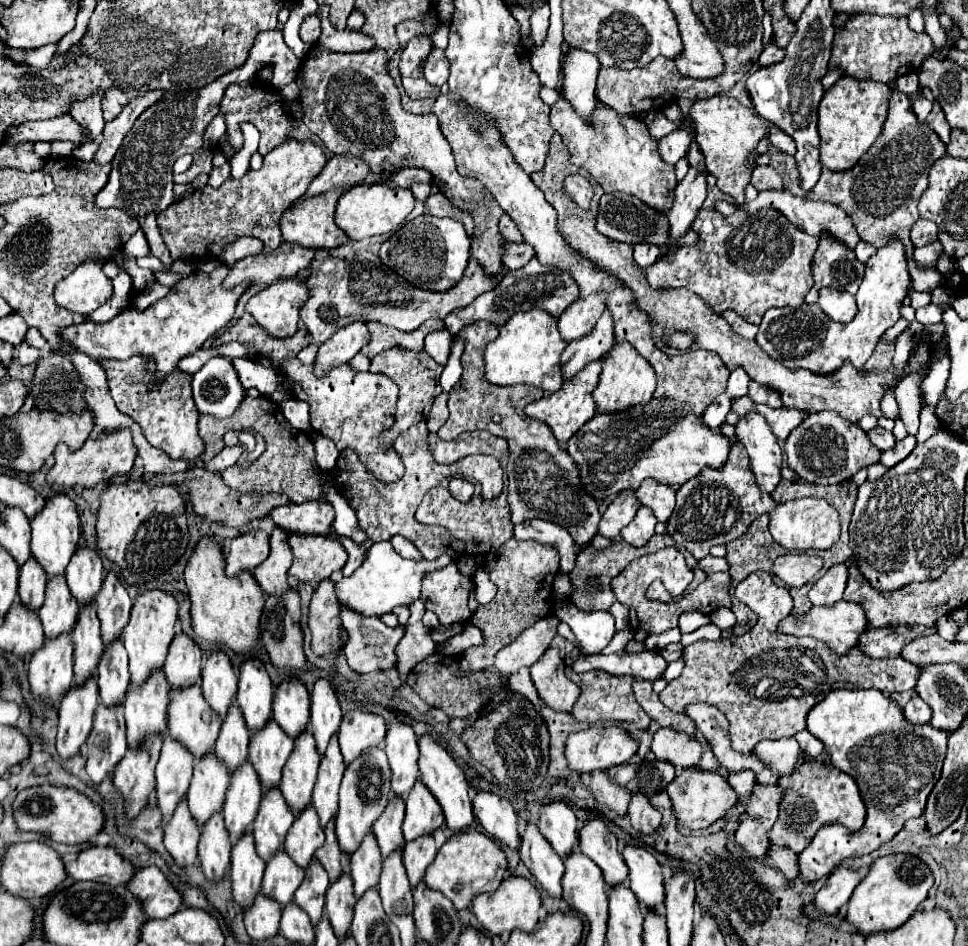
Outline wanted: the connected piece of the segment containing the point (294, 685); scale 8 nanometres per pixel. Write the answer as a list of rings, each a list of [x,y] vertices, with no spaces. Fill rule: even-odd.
[[[295,676],[283,680],[273,696],[273,718],[291,736],[299,736],[309,724],[309,692]]]

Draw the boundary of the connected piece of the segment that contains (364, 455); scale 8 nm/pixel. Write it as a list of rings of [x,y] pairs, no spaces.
[[[297,358],[283,360],[277,368],[279,374],[291,380],[289,396],[305,400],[309,404],[311,426],[315,432],[327,436],[335,442],[337,450],[353,448],[365,466],[381,482],[397,482],[403,476],[403,462],[399,454],[379,442],[381,432],[389,430],[395,422],[395,404],[397,404],[397,386],[393,380],[373,372],[357,372],[351,364],[339,364],[329,370],[327,376],[315,376],[313,364],[305,366]]]

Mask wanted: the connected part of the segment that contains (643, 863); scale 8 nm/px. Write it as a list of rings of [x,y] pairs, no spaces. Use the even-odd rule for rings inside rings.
[[[625,844],[621,854],[629,868],[629,888],[635,892],[637,900],[649,908],[657,908],[657,904],[663,904],[663,874],[653,854],[637,844]]]

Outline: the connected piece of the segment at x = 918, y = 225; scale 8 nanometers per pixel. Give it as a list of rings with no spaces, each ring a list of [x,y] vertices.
[[[917,220],[911,228],[911,240],[915,246],[925,246],[933,240],[937,240],[937,224],[929,220]]]

